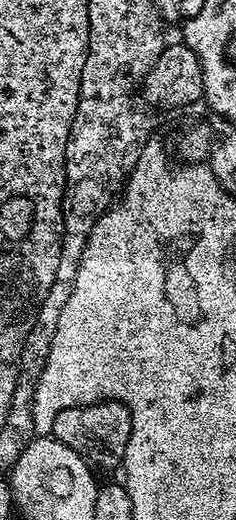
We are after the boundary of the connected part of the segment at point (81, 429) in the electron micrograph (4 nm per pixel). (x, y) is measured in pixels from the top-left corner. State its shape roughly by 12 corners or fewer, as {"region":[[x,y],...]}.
{"region":[[97,401],[55,415],[51,436],[94,470],[122,468],[129,408]]}

